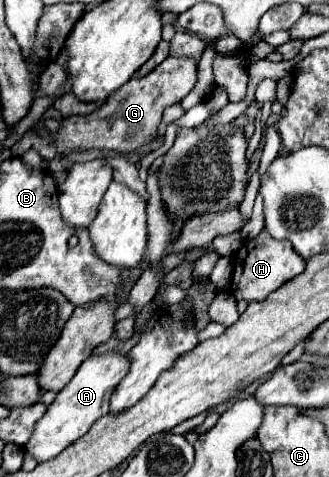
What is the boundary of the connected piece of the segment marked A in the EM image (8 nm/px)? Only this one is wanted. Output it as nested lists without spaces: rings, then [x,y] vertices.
[[[109,351],[85,359],[77,369],[75,377],[65,385],[65,389],[57,393],[55,401],[47,407],[43,419],[35,425],[35,433],[25,445],[25,451],[31,453],[37,461],[47,461],[59,455],[67,445],[77,441],[81,435],[85,435],[99,417],[109,413],[109,397],[113,389],[119,385],[119,381],[125,377],[125,373],[129,373],[127,353]]]

